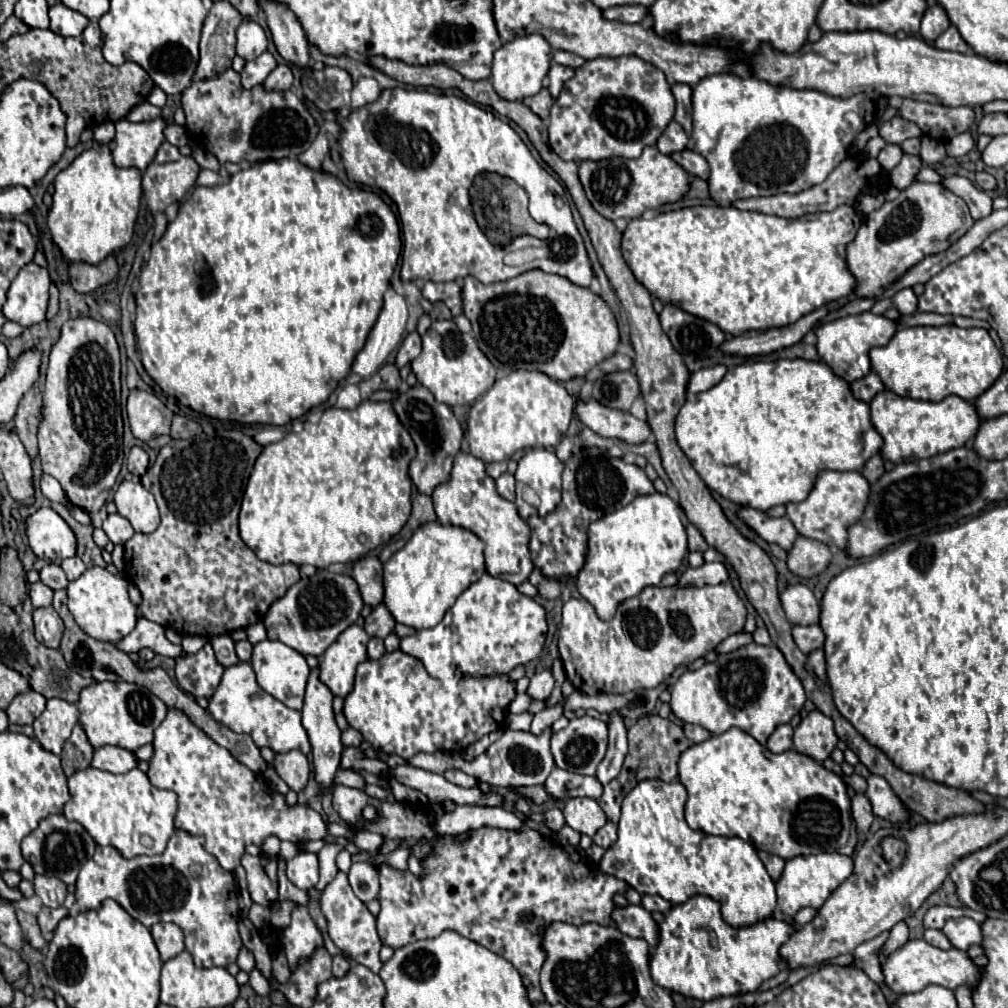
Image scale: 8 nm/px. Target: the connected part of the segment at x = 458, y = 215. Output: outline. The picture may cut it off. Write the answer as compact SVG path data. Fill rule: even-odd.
M404 88L384 90L380 96L382 100L378 98L374 104L368 104L364 110L352 110L348 114L338 112L338 124L342 128L340 130L342 162L346 166L346 174L350 182L382 190L398 206L402 234L404 234L402 272L400 272L400 278L404 282L418 278L432 282L448 282L456 278L474 276L482 284L494 284L500 280L510 280L528 270L540 268L544 272L564 276L578 286L590 286L594 274L590 268L590 260L586 256L582 236L572 218L572 212L568 206L556 208L554 204L554 199L557 197L565 198L565 188L562 188L534 160L528 146L506 122L496 118L492 112L486 112L476 104L456 96L438 96L422 90L404 90ZM486 170L518 180L518 184L522 184L522 188L530 192L530 216L550 226L552 238L530 240L530 236L518 236L518 240L512 240L512 244L506 248L494 248L494 244L490 244L490 240L474 222L470 196L468 196L468 190L476 174ZM514 254L518 262L510 260L510 256Z

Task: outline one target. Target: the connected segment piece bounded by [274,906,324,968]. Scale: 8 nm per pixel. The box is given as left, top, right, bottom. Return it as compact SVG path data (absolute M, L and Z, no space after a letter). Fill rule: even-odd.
M298 906L292 912L292 924L284 930L274 930L274 938L278 938L280 944L284 946L290 968L294 968L298 958L312 956L314 950L324 944L322 934L316 928L314 920L310 918L306 906Z

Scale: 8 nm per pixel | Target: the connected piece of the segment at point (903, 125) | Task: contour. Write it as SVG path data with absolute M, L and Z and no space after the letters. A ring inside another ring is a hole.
M894 116L892 120L884 122L880 126L880 136L888 142L888 144L902 144L908 138L920 138L924 136L924 132L910 120L904 120L902 116Z

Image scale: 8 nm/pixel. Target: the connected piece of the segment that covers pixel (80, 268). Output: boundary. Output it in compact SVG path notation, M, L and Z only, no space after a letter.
M110 254L100 264L88 264L88 262L72 262L68 266L70 272L70 284L76 292L92 292L94 288L110 282L116 278L118 264L114 256Z

